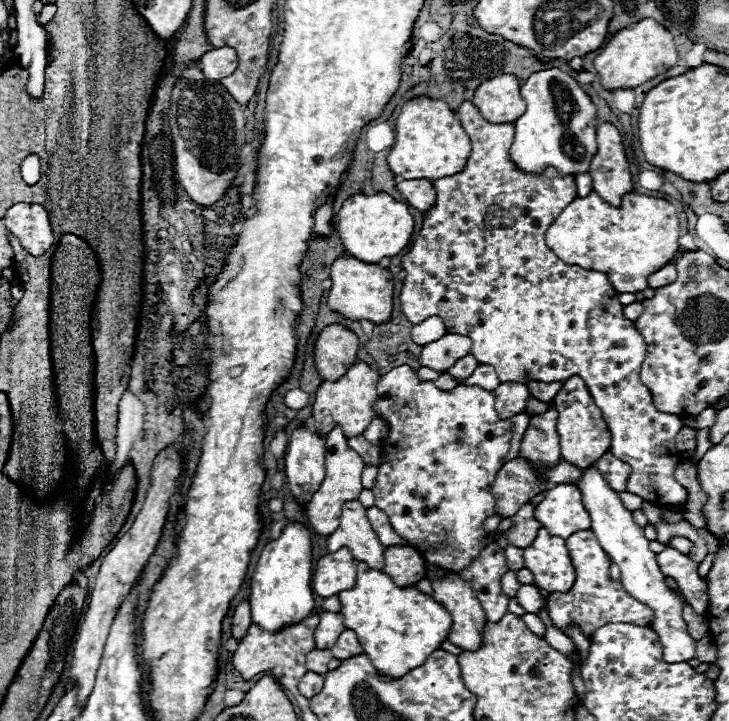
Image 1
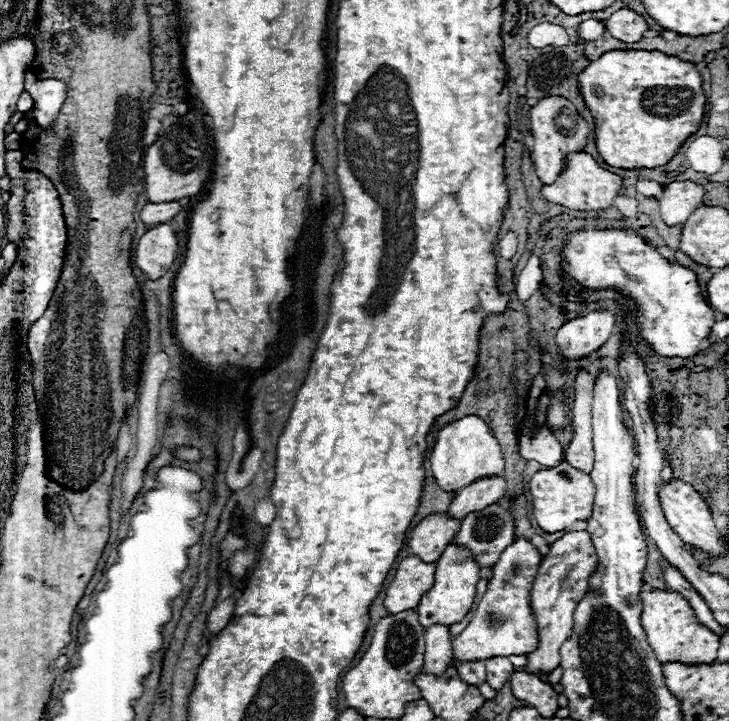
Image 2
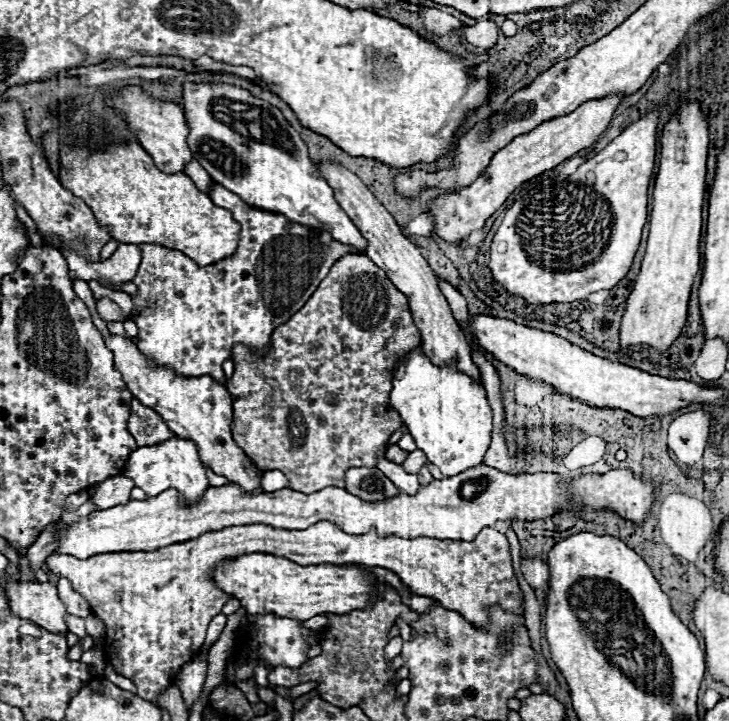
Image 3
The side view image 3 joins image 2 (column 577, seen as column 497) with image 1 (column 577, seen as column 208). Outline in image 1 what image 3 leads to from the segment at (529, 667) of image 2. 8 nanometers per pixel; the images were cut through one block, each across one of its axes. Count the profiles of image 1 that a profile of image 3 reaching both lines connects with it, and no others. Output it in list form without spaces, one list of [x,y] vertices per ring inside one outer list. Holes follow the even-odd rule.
[[[592,530],[588,532],[576,532],[576,536],[570,536],[566,540],[566,548],[570,552],[572,564],[576,568],[576,582],[572,590],[560,594],[554,592],[548,598],[548,616],[556,628],[566,628],[570,624],[580,624],[584,634],[590,638],[596,628],[608,624],[608,622],[626,622],[636,626],[650,626],[652,624],[652,610],[632,598],[618,580],[612,580],[610,570],[610,558],[598,544]]]

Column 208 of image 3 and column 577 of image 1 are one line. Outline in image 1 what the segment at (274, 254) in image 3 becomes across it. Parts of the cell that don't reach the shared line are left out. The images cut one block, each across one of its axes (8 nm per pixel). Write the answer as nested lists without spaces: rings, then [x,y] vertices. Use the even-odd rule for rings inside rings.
[[[470,100],[460,104],[456,116],[470,136],[472,152],[460,174],[434,182],[436,206],[426,212],[418,236],[402,258],[406,280],[400,304],[404,316],[412,324],[420,324],[430,316],[440,316],[448,332],[472,338],[470,354],[476,356],[478,364],[494,366],[500,382],[526,384],[526,378],[558,382],[580,376],[608,424],[612,454],[632,468],[626,490],[656,506],[672,504],[684,508],[688,490],[674,478],[674,470],[682,462],[674,438],[684,422],[680,416],[660,412],[652,402],[652,394],[640,382],[640,368],[646,358],[642,336],[636,332],[634,324],[624,318],[624,306],[618,302],[618,294],[606,274],[562,262],[544,242],[546,226],[578,196],[574,178],[560,178],[552,167],[541,174],[520,172],[510,162],[508,154],[514,142],[514,126],[484,120]]]

